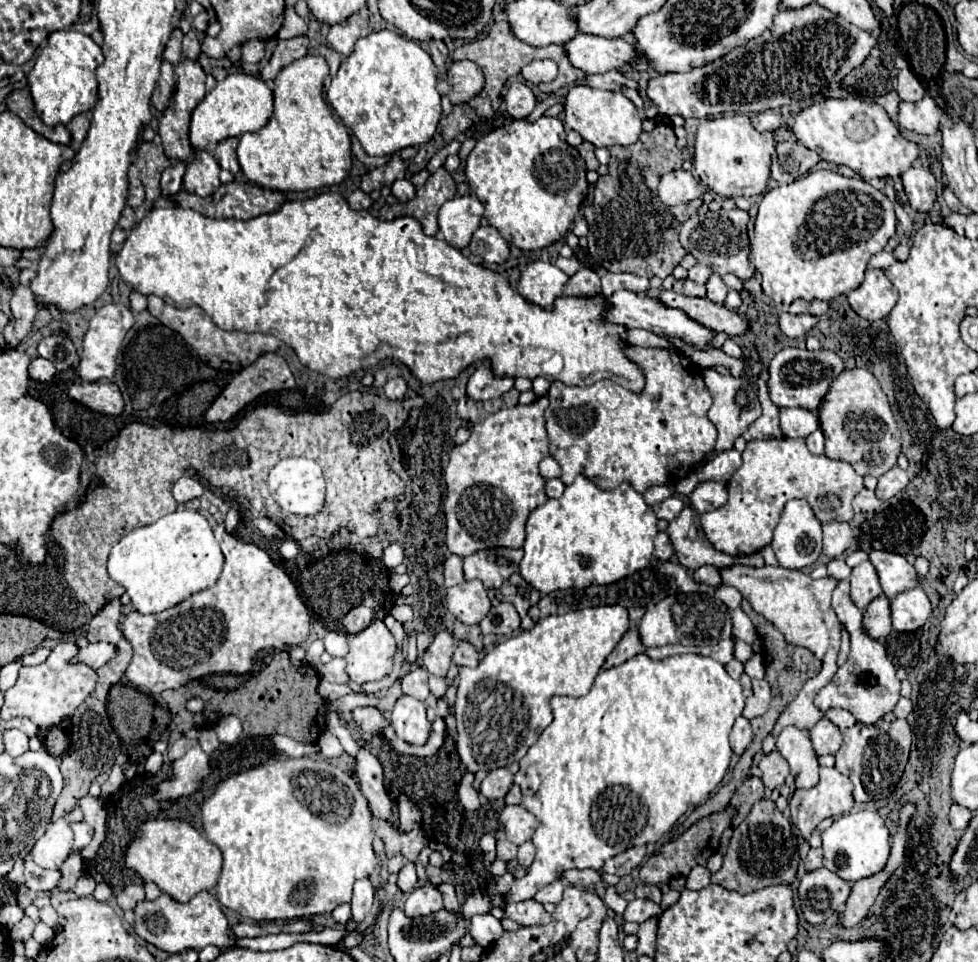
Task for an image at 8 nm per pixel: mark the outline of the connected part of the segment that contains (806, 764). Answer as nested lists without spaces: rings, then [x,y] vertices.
[[[795,726],[783,728],[777,738],[777,750],[789,762],[797,788],[811,788],[819,782],[817,754],[805,730],[799,730]]]

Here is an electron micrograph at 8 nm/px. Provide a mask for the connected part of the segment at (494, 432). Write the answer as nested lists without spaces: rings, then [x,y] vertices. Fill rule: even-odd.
[[[547,396],[537,398],[535,402],[515,408],[503,408],[495,414],[489,414],[483,422],[471,428],[471,438],[455,446],[445,468],[445,482],[447,482],[447,498],[445,498],[445,544],[457,556],[469,556],[477,550],[493,548],[493,546],[509,546],[519,548],[525,540],[525,520],[529,512],[543,502],[545,496],[545,480],[539,474],[539,462],[549,454],[547,450],[547,432],[545,432],[545,418],[543,412],[549,406]],[[473,486],[489,486],[499,490],[469,490]]]

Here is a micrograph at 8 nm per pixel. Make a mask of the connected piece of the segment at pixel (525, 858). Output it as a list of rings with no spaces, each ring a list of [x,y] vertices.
[[[525,842],[519,846],[519,854],[517,854],[517,862],[523,866],[523,868],[529,868],[531,862],[535,858],[535,846],[533,842]]]

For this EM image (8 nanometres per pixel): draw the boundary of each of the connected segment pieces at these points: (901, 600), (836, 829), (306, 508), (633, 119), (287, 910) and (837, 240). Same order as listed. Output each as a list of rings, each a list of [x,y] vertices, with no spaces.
[[[913,588],[895,596],[891,600],[891,616],[893,628],[899,632],[915,632],[923,628],[931,616],[931,602],[923,588]]]
[[[873,810],[847,812],[837,818],[827,830],[821,832],[823,840],[823,866],[847,882],[857,882],[861,878],[879,872],[889,858],[889,830],[881,816]]]
[[[285,458],[281,460],[267,478],[269,492],[273,500],[287,512],[291,514],[303,514],[303,516],[313,516],[323,510],[325,504],[325,480],[321,466],[313,460],[307,458]]]
[[[573,86],[567,94],[565,100],[565,124],[579,132],[583,136],[583,140],[591,142],[593,146],[603,146],[603,148],[611,148],[611,146],[631,146],[639,140],[641,130],[641,114],[635,108],[635,104],[625,98],[621,92],[607,92],[607,90],[595,90],[589,86]]]
[[[281,756],[277,760],[271,760],[267,764],[255,766],[247,772],[235,774],[227,780],[223,780],[217,790],[203,802],[201,806],[201,822],[203,822],[203,832],[205,838],[209,842],[213,842],[221,854],[223,854],[223,870],[217,882],[217,898],[223,906],[239,912],[245,918],[251,920],[293,920],[293,918],[307,918],[313,914],[323,914],[323,912],[333,912],[339,904],[343,902],[351,902],[351,890],[353,890],[353,882],[359,878],[367,878],[375,866],[377,866],[377,856],[373,852],[373,826],[371,826],[371,808],[367,798],[363,798],[363,792],[357,786],[357,778],[351,778],[351,774],[347,774],[345,770],[329,764],[327,760],[315,756],[315,758],[289,758],[289,756]]]
[[[815,170],[811,172],[809,176],[803,176],[791,184],[781,184],[773,190],[769,190],[761,204],[759,204],[759,214],[755,218],[755,242],[751,246],[751,262],[755,264],[757,272],[763,276],[763,292],[773,298],[777,304],[783,304],[783,306],[789,306],[791,302],[795,300],[833,300],[837,298],[839,294],[845,294],[845,292],[851,292],[855,288],[859,288],[863,284],[863,276],[865,276],[865,268],[867,268],[867,262],[873,254],[881,252],[887,244],[887,240],[891,236],[895,236],[895,226],[897,226],[897,218],[895,218],[895,210],[893,210],[893,204],[889,202],[889,198],[885,194],[881,194],[877,188],[873,188],[869,182],[861,180],[861,178],[845,178],[837,172],[831,172],[831,170]]]

